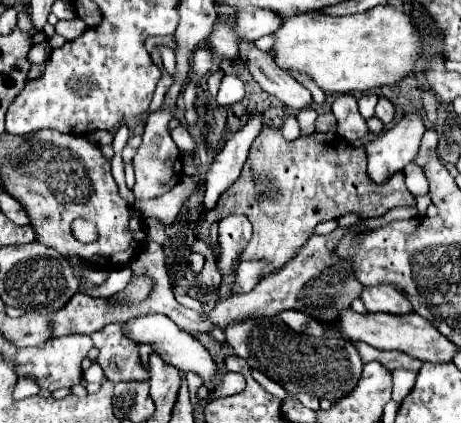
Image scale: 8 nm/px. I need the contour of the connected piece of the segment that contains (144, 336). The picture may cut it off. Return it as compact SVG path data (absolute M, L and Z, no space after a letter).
M148 313L148 315L138 315L138 317L132 317L128 319L124 325L124 335L128 335L128 339L136 341L136 343L144 343L144 345L150 345L154 347L154 351L164 359L168 361L170 365L178 367L180 371L188 373L188 371L194 371L198 373L204 383L212 381L214 375L218 373L218 367L214 365L210 353L186 331L182 331L174 321L170 321L166 315L160 315L160 313Z

